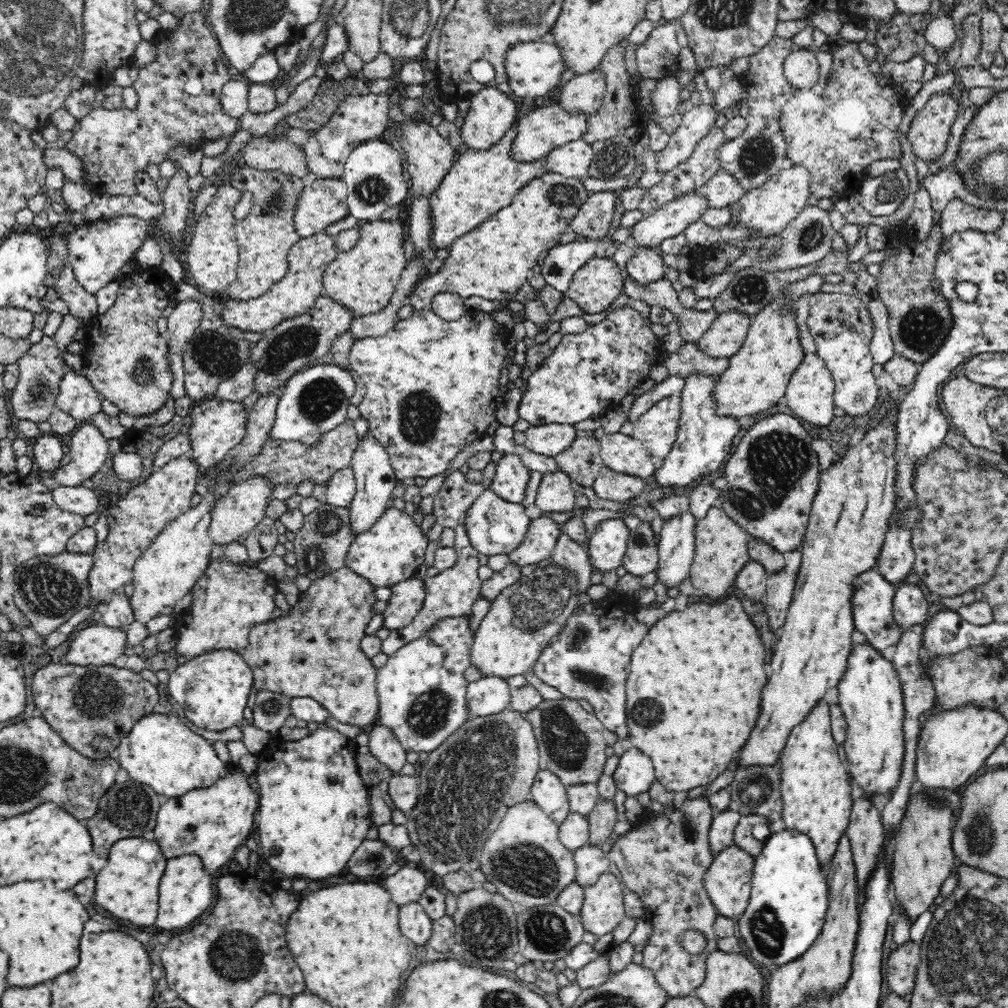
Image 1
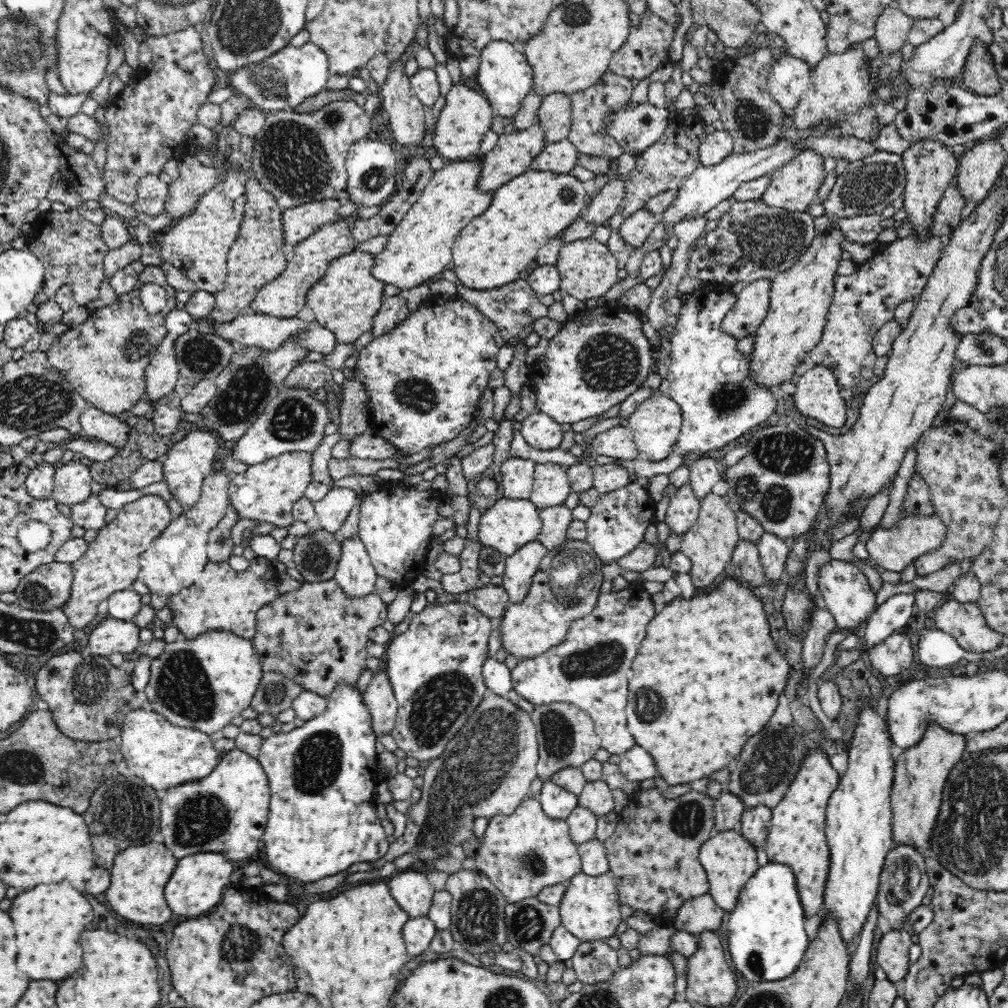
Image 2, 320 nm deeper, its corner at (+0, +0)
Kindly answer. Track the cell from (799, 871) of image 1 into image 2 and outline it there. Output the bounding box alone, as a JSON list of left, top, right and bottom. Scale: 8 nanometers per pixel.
[727,862,810,984]

